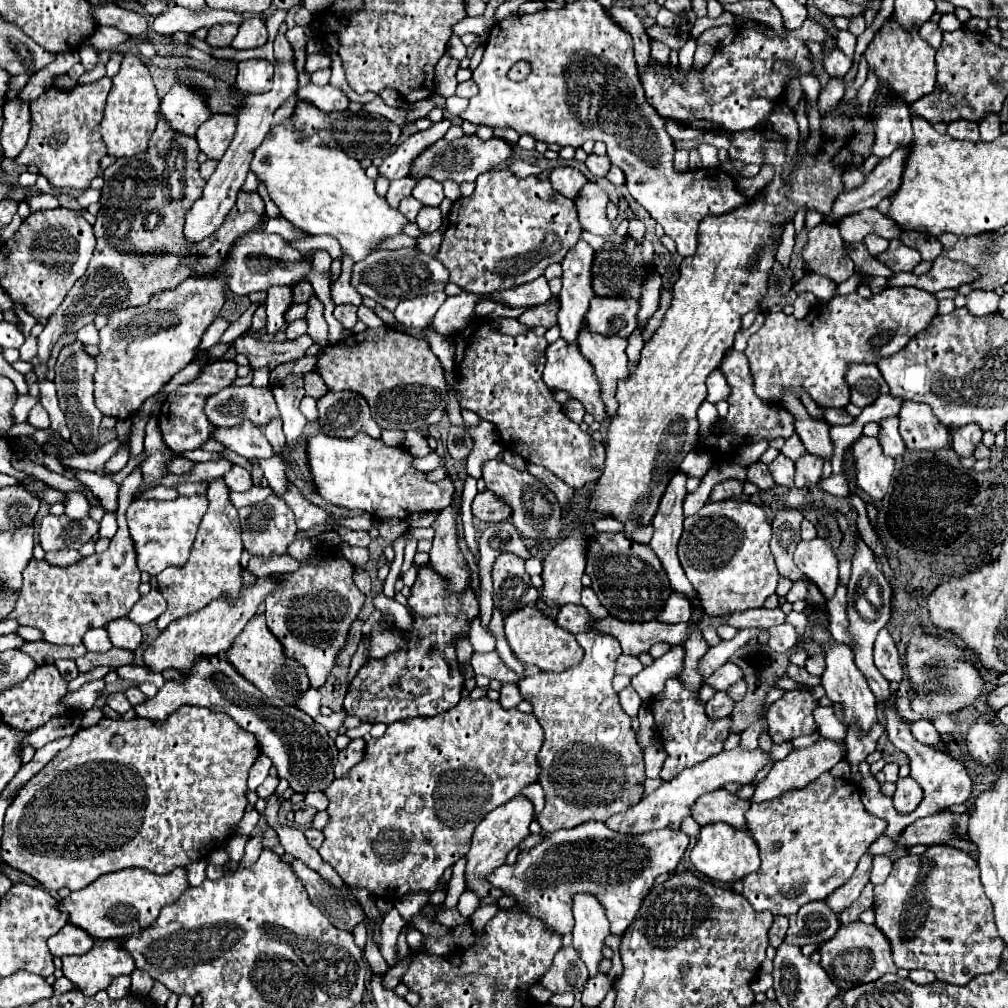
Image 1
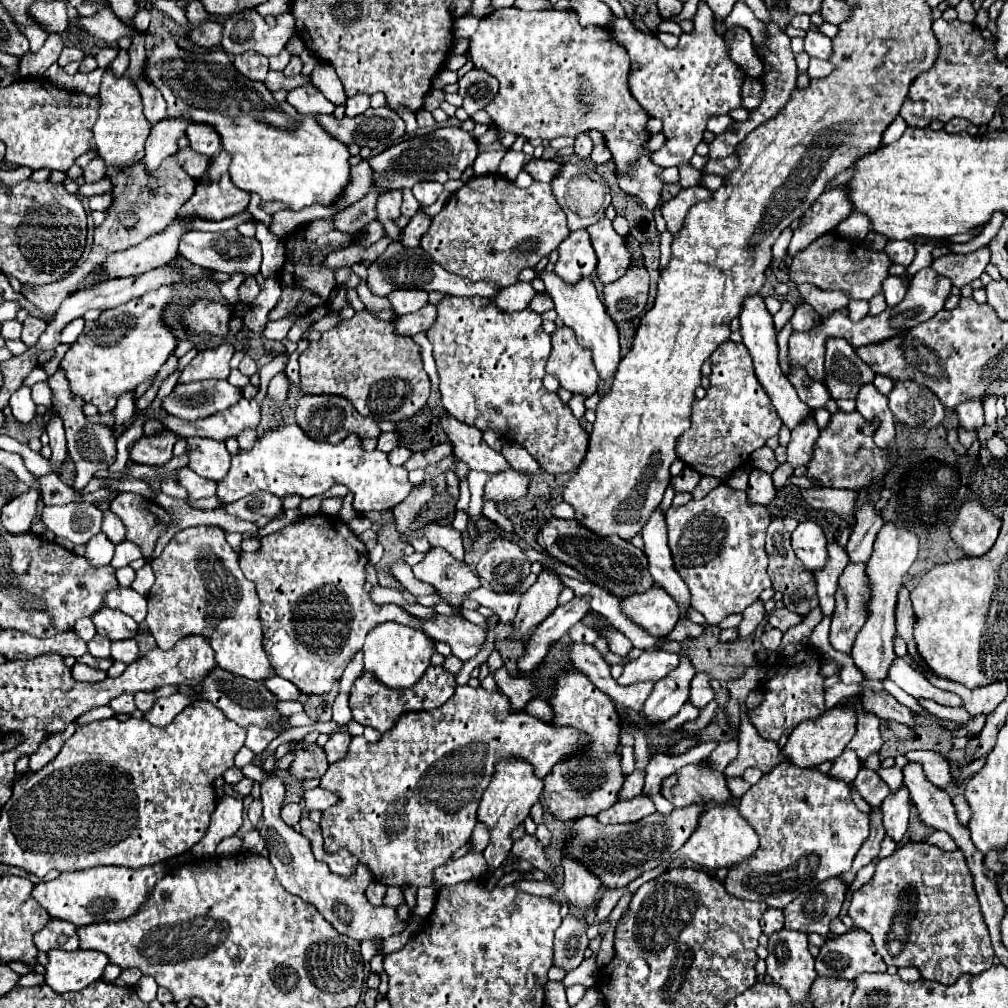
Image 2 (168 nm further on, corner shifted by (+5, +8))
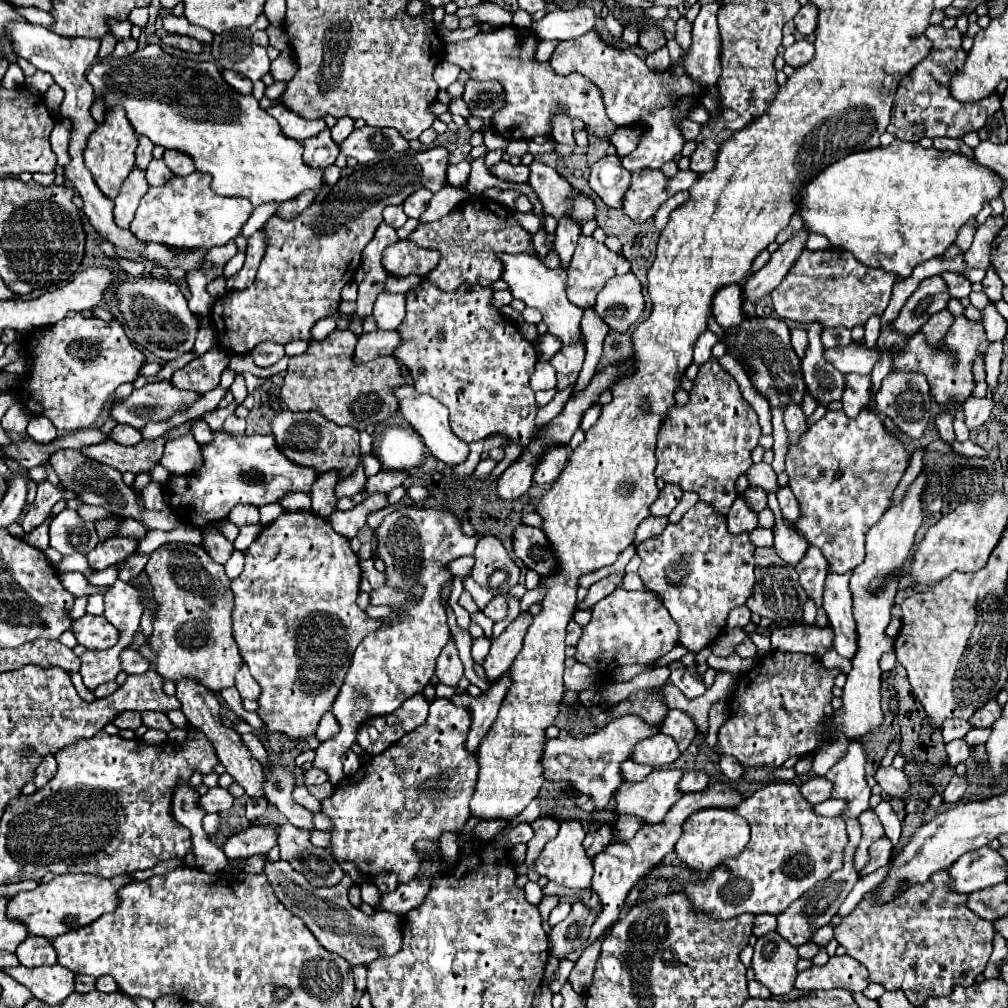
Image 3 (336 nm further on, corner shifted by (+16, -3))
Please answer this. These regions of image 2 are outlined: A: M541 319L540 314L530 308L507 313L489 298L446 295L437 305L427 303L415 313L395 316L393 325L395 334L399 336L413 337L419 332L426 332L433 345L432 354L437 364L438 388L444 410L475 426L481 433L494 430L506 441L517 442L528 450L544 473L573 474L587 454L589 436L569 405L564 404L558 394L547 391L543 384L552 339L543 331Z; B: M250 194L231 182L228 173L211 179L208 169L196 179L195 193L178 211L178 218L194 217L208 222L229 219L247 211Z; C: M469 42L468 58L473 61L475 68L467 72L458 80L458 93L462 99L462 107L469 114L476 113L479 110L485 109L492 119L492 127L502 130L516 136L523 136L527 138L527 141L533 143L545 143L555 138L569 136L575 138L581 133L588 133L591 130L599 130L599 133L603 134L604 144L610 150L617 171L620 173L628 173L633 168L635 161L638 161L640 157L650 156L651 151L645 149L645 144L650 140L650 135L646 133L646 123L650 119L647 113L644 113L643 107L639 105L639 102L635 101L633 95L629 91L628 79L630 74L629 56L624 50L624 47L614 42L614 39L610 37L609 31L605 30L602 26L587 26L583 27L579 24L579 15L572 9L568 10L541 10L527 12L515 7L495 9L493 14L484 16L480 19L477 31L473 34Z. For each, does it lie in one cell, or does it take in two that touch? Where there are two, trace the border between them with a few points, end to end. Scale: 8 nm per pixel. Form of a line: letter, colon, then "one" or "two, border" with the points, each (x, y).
A: two, border (436, 305), (434, 321), (426, 332)
B: one
C: two, border (475, 67), (490, 73), (499, 85), (497, 93), (485, 108)

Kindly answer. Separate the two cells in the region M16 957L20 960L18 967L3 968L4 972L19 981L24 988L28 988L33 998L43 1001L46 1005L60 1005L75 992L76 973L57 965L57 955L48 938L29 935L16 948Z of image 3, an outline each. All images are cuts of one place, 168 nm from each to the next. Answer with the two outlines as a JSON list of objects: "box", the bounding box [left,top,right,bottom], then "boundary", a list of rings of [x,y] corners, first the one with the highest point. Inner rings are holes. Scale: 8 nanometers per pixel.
[{"box":[16,935,57,967],"boundary":[[[29,935],[16,948],[16,957],[25,967],[40,967],[57,964],[56,951],[48,938]]]},{"box":[3,965,76,1005],"boundary":[[[18,965],[18,967],[3,968],[4,972],[11,975],[13,979],[19,981],[24,988],[28,988],[32,993],[33,998],[43,1001],[46,1005],[60,1005],[62,1001],[67,1000],[75,992],[76,973],[65,969],[62,965],[43,965],[40,967],[25,967],[25,965]]]}]

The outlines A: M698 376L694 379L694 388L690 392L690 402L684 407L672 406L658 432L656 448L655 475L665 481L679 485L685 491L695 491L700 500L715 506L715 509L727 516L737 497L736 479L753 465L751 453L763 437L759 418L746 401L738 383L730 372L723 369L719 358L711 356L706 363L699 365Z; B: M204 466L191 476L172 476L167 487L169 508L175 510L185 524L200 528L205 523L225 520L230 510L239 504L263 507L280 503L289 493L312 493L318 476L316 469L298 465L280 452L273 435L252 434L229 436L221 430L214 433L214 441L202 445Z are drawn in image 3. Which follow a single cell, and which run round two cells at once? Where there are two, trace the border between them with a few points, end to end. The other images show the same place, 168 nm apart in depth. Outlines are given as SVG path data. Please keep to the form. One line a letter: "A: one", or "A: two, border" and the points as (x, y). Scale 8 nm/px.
A: one
B: one

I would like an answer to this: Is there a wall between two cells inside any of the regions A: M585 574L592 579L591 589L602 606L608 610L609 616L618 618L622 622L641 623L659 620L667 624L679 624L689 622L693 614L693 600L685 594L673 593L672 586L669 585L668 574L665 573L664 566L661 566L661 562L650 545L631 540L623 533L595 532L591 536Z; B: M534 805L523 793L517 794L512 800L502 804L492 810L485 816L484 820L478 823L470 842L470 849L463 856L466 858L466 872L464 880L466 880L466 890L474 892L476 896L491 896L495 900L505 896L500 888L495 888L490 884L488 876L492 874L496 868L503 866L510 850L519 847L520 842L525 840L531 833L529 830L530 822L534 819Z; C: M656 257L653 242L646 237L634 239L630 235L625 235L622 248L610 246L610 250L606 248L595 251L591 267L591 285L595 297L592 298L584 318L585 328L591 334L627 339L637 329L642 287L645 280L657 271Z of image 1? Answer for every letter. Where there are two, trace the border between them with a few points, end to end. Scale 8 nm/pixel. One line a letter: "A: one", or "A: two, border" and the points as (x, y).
A: two, border (673, 593), (656, 615), (657, 619)
B: one
C: two, border (595, 296), (616, 296), (639, 301)

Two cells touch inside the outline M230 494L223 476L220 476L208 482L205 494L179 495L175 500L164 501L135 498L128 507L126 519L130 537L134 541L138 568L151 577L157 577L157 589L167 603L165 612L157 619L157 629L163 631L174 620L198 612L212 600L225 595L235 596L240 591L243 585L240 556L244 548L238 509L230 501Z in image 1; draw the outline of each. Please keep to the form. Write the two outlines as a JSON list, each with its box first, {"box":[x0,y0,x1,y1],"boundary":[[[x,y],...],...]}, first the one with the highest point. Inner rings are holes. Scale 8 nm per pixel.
[{"box":[157,476,243,631],"boundary":[[[223,476],[208,482],[205,493],[208,500],[208,511],[204,514],[193,542],[192,553],[184,566],[170,566],[157,577],[157,589],[167,603],[165,612],[157,619],[157,629],[163,631],[169,624],[198,612],[207,603],[225,595],[237,595],[243,585],[242,556],[243,542],[237,506],[230,501],[228,486],[225,486]]]},{"box":[126,494,208,577],"boundary":[[[205,494],[179,495],[175,500],[164,501],[135,498],[126,511],[126,519],[139,570],[158,577],[165,568],[184,566],[192,553],[193,542],[208,505]]]}]

